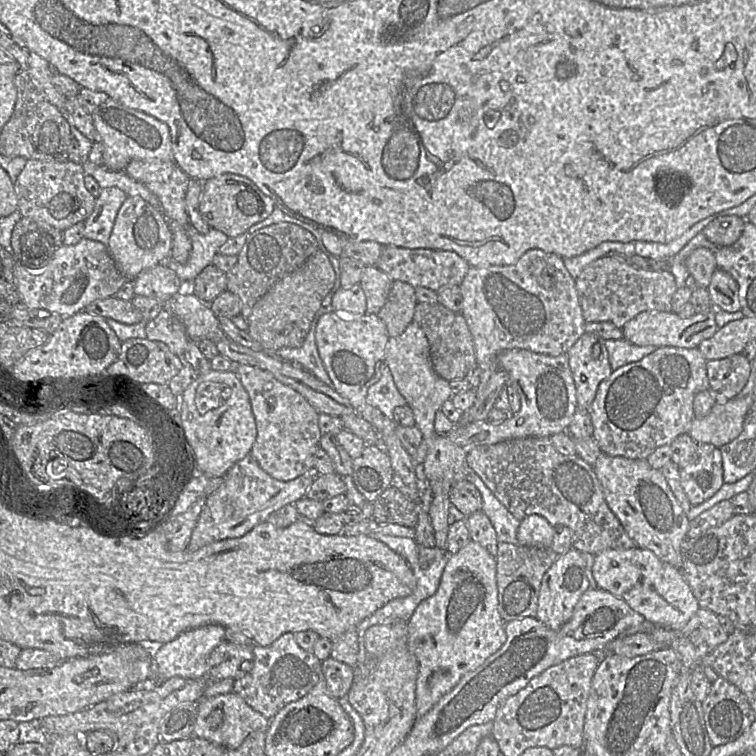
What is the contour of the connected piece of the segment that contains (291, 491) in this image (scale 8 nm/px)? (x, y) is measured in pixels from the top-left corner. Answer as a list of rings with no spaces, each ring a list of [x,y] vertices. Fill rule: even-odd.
[[[247,454],[228,470],[222,485],[206,498],[187,550],[197,551],[217,541],[244,536],[257,524],[265,522],[274,511],[305,498],[317,475],[313,471],[290,481],[280,481],[266,473],[255,458]]]

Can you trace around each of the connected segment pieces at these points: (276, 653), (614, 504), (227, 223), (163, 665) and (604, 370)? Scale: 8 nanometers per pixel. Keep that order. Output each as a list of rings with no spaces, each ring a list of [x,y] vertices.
[[[294,633],[281,635],[267,647],[253,646],[252,663],[252,668],[245,675],[234,679],[232,692],[267,719],[305,696],[323,677],[322,661],[312,652],[303,650],[295,641]]]
[[[601,453],[597,458],[593,468],[607,505],[637,547],[652,551],[659,559],[681,571],[682,557],[680,547],[689,529],[690,521],[687,519],[685,512],[660,470],[653,469],[646,459],[633,460],[624,457],[613,457],[604,453]]]
[[[224,173],[203,182],[199,212],[204,222],[229,238],[245,233],[252,225],[266,219],[275,209],[271,198],[263,194],[248,178]]]
[[[212,624],[186,631],[174,640],[162,644],[153,652],[152,677],[147,684],[164,682],[171,677],[196,679],[206,671],[206,660],[210,653],[220,644],[225,642],[225,628]]]
[[[584,333],[566,354],[575,383],[578,410],[588,409],[600,383],[613,371],[604,339]]]

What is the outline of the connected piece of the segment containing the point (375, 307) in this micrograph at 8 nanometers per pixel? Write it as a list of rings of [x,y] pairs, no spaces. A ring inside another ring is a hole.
[[[377,266],[366,267],[360,287],[366,296],[366,314],[378,314],[386,303],[393,280]]]

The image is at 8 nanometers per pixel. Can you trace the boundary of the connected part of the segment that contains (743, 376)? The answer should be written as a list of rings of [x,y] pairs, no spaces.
[[[741,354],[718,360],[707,360],[706,370],[709,389],[716,395],[717,402],[726,402],[736,397],[746,385],[751,363]]]

